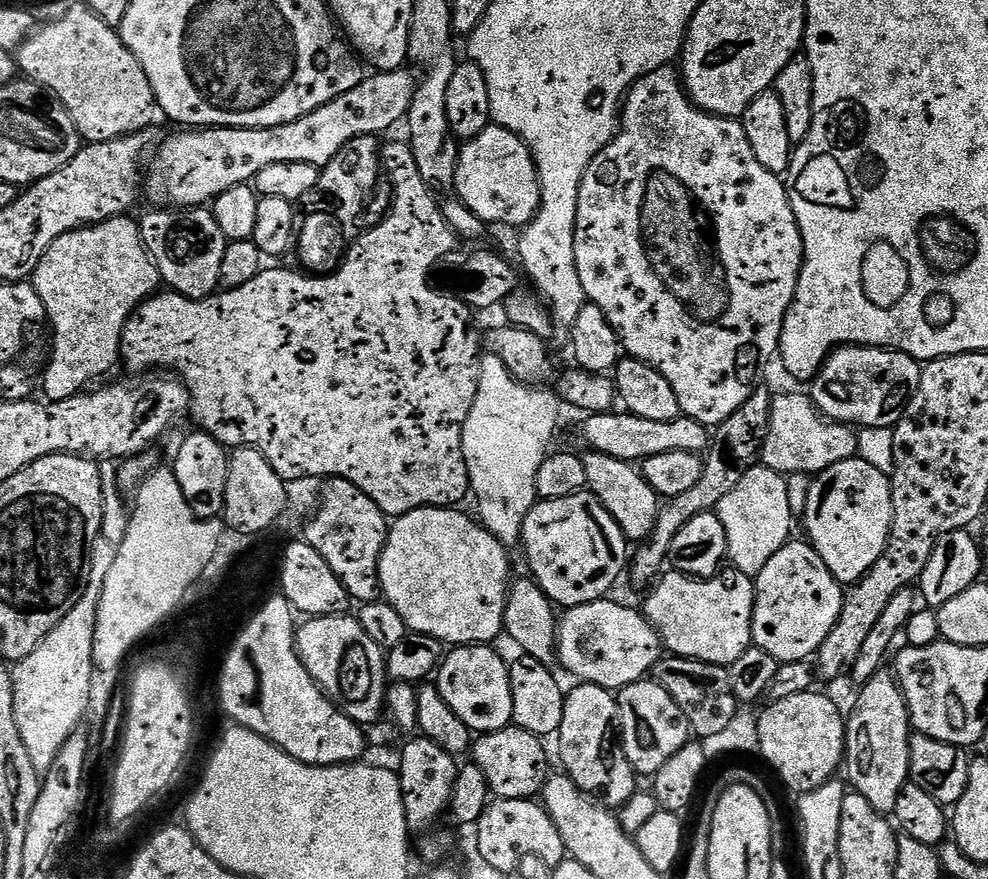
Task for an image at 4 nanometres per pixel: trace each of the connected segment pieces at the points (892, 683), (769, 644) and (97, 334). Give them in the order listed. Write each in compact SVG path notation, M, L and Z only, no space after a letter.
M881 670L867 680L859 689L856 705L846 716L847 783L857 794L866 798L874 810L885 814L895 813L898 794L909 783L910 721L908 707L900 685L891 671Z
M795 540L784 544L754 578L756 601L752 615L752 642L780 664L815 657L822 642L826 642L826 634L830 634L838 622L845 593L840 581L830 574L826 562L822 562L811 543Z
M131 215L113 216L111 220L103 220L101 224L90 224L86 228L76 228L73 232L62 234L62 238L58 238L48 247L44 257L38 262L34 273L34 287L36 293L42 298L42 306L44 307L44 315L47 323L52 323L52 357L48 360L48 369L44 372L44 392L47 399L51 402L62 402L71 396L78 396L95 382L99 376L104 376L111 370L120 360L120 343L122 342L122 334L124 333L124 324L132 316L132 311L141 304L142 301L148 299L161 287L162 281L160 272L156 269L156 264L148 256L148 251L144 249L144 243L140 237L140 226L135 219L131 220Z

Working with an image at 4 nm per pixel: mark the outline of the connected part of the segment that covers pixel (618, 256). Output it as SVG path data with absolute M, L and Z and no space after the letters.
M669 66L654 70L628 89L615 138L590 162L578 190L574 262L578 266L578 278L582 282L587 303L598 306L602 314L610 318L610 326L614 326L618 334L621 349L629 357L642 360L658 370L662 378L670 382L683 415L705 426L717 426L750 398L758 385L764 363L777 355L784 319L796 293L800 267L804 265L804 243L790 206L785 181L766 170L766 166L754 158L754 150L750 150L750 138L746 138L743 123L736 118L713 116L697 108L684 91L681 73L674 69Z

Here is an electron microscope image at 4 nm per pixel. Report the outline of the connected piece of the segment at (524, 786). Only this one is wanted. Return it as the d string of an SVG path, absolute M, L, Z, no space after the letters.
M509 726L497 732L483 733L471 745L470 760L486 774L488 791L497 800L531 800L539 797L548 781L548 752L544 749L545 741L522 730Z

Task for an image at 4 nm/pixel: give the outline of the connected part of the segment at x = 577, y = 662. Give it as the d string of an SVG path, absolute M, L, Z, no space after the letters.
M613 598L595 600L577 608L569 608L559 617L556 653L559 667L564 667L577 681L597 684L609 690L619 690L645 679L662 658L662 641L656 627L644 617L643 611L627 608Z

